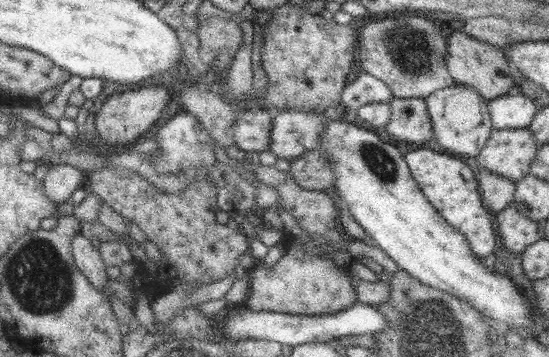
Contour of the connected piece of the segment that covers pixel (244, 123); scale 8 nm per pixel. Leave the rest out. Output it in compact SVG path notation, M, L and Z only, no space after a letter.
M262 108L246 109L238 112L232 124L232 139L240 151L262 153L268 151L271 144L273 120L276 110Z

